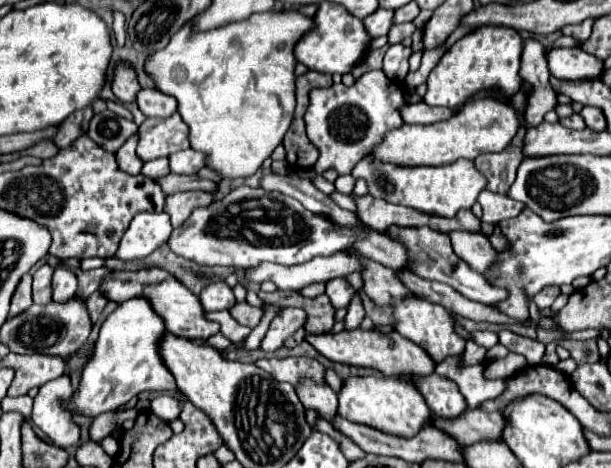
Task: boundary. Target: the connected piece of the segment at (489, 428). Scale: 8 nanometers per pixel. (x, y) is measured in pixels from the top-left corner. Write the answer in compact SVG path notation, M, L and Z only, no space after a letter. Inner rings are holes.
M468 410L458 420L442 420L436 418L434 426L446 430L454 436L462 446L472 446L484 440L502 440L502 432L506 428L506 418L500 412L480 412Z

